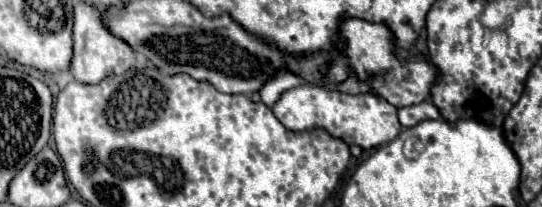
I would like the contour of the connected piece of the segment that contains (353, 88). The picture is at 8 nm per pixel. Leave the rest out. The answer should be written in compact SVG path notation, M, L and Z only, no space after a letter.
M354 76L352 78L348 78L346 82L342 82L340 86L338 86L338 90L340 92L348 92L348 94L360 94L360 92L370 92L370 88L368 88L368 84L366 82L358 82Z

